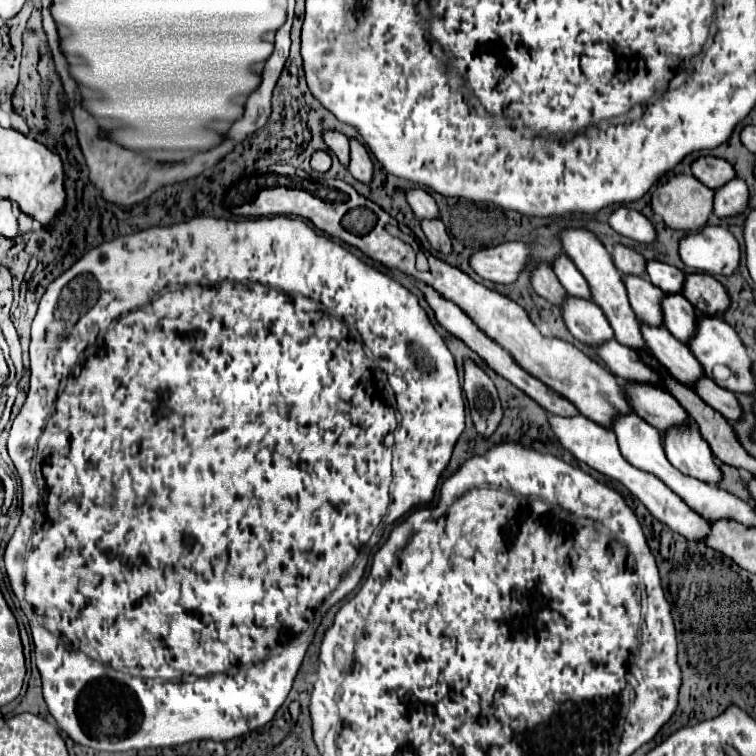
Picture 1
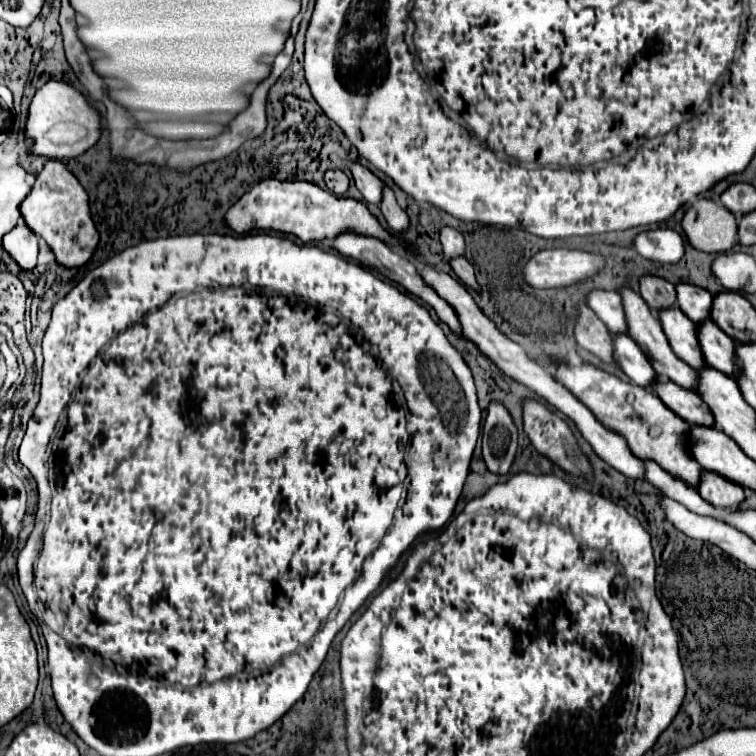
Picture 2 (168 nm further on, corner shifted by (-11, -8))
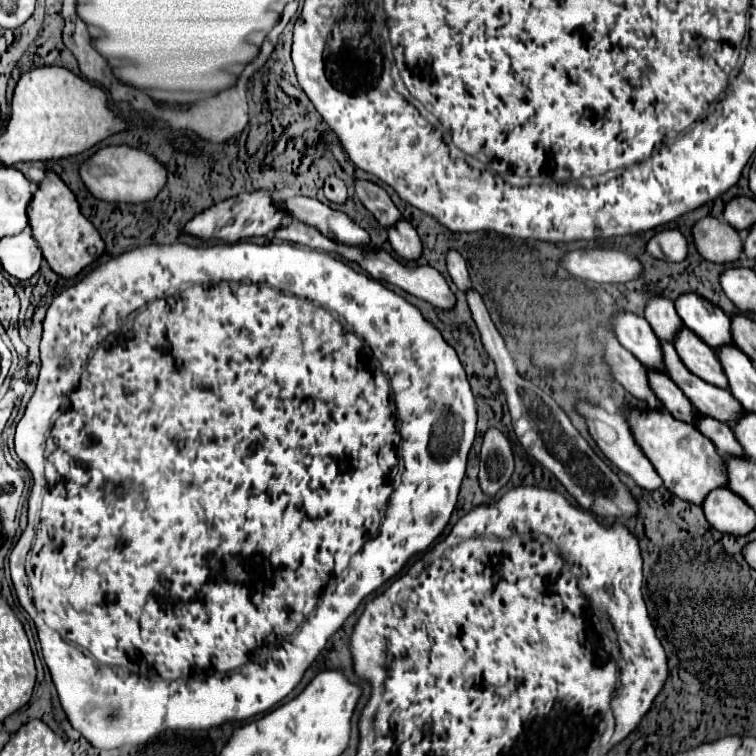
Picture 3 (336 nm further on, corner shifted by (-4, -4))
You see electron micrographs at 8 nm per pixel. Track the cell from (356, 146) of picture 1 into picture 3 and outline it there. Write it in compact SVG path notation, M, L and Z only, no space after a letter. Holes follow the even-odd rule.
M401 220L389 228L389 242L393 250L405 260L417 260L421 256L421 240L407 220Z

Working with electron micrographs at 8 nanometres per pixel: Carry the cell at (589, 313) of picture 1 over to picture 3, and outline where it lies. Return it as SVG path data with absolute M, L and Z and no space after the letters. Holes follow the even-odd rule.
M649 370L649 384L653 388L653 392L657 394L657 398L665 404L667 412L681 422L693 424L693 404L689 402L689 398L683 396L683 392L677 388L677 384L663 374L657 374L653 370Z

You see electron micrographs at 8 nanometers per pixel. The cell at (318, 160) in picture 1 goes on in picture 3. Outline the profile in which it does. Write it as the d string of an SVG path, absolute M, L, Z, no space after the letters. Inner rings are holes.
M329 176L325 180L325 188L323 190L325 190L327 200L331 200L335 204L345 204L345 200L347 200L347 186L345 186L343 180L339 180L335 176Z

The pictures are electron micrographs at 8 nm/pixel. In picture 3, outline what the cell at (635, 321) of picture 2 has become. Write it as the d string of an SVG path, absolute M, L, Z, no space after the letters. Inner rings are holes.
M661 342L661 348L669 378L683 390L683 394L691 400L697 412L705 412L705 416L713 416L715 420L723 420L725 424L741 416L741 404L737 404L737 400L729 390L721 390L693 376L679 360L673 344Z

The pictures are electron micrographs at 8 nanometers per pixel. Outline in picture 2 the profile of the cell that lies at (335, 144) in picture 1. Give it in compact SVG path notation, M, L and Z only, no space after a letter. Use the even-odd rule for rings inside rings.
M352 162L350 164L350 172L352 172L352 178L354 178L358 190L362 192L364 200L372 202L372 204L380 204L382 182L366 166L362 166L360 162Z

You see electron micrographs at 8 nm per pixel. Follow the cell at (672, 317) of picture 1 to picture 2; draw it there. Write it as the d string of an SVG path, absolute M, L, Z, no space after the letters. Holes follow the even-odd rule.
M708 320L708 324L698 324L696 336L704 362L728 376L736 376L738 366L732 338L728 338L712 320Z

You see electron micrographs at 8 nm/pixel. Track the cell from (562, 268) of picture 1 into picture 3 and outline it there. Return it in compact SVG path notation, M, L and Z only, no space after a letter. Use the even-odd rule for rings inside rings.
M619 312L613 316L613 324L621 346L627 348L645 368L661 374L667 372L659 338L655 336L653 328L649 328L645 318L631 312Z

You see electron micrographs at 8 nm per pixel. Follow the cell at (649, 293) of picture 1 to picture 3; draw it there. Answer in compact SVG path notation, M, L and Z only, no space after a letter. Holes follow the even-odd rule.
M683 328L677 334L677 340L673 342L673 346L689 372L693 372L701 380L705 380L717 388L729 386L729 382L725 380L721 362L717 360L717 354L709 346L705 346L705 342L697 334L689 332L689 328Z

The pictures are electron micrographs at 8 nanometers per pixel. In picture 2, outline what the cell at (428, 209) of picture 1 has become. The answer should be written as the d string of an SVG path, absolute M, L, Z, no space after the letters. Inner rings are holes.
M442 226L440 228L440 242L442 242L442 248L444 248L446 260L450 260L452 256L464 254L464 238L458 230L454 230L450 226Z

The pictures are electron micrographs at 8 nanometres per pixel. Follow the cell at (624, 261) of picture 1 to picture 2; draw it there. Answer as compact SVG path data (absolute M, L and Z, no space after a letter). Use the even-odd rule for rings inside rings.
M642 274L638 282L640 282L640 296L652 310L676 304L674 284L670 284L666 278L654 274Z

